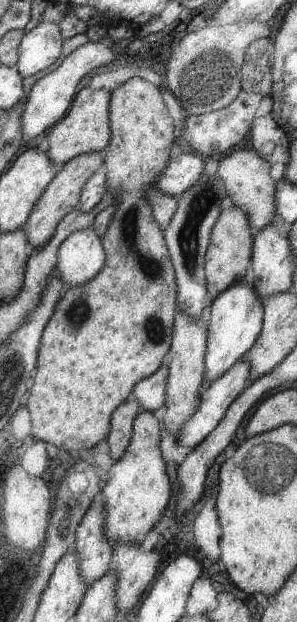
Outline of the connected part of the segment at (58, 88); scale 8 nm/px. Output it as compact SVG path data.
M89 40L72 51L69 56L66 56L56 70L52 70L52 72L34 83L25 101L22 115L23 140L30 140L34 136L42 134L44 130L48 130L48 128L53 127L60 119L63 119L71 108L70 104L72 104L72 100L75 100L80 80L84 76L89 76L90 72L96 70L98 66L110 64L116 58L118 58L118 54L112 48L108 48L106 44L102 44L102 40L95 42Z

